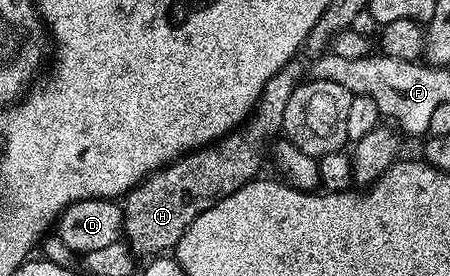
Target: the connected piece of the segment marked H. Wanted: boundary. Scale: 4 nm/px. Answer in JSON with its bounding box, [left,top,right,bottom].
[123,60,305,256]

